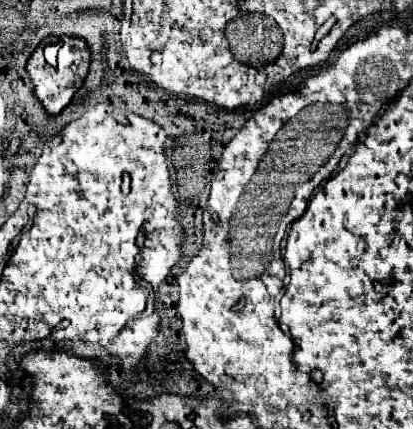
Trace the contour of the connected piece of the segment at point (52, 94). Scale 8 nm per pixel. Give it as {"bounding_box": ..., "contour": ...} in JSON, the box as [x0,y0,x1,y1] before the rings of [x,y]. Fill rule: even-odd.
{"bounding_box":[27,37,89,117],"contour":[[[61,37],[61,41],[63,41],[63,47],[61,47],[59,57],[57,57],[57,69],[53,69],[45,61],[43,45],[39,45],[35,49],[35,53],[27,61],[27,73],[29,73],[29,79],[33,83],[33,93],[41,101],[41,105],[43,105],[43,109],[45,109],[45,113],[49,117],[59,115],[69,105],[69,101],[73,99],[75,91],[83,85],[87,69],[89,69],[89,49],[87,49],[87,43],[83,39],[77,39],[77,37]]]}

